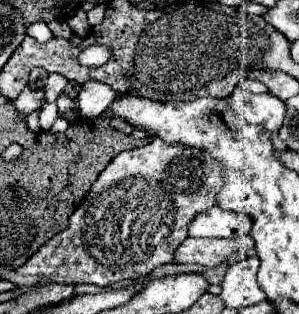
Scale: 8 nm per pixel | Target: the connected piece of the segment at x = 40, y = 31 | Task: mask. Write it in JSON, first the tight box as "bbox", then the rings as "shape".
{"bbox":[26,21,53,43],"shape":[[[40,21],[40,23],[32,23],[32,25],[26,29],[26,33],[40,43],[45,43],[53,37],[52,32],[48,29],[48,25],[42,23],[42,21]]]}

